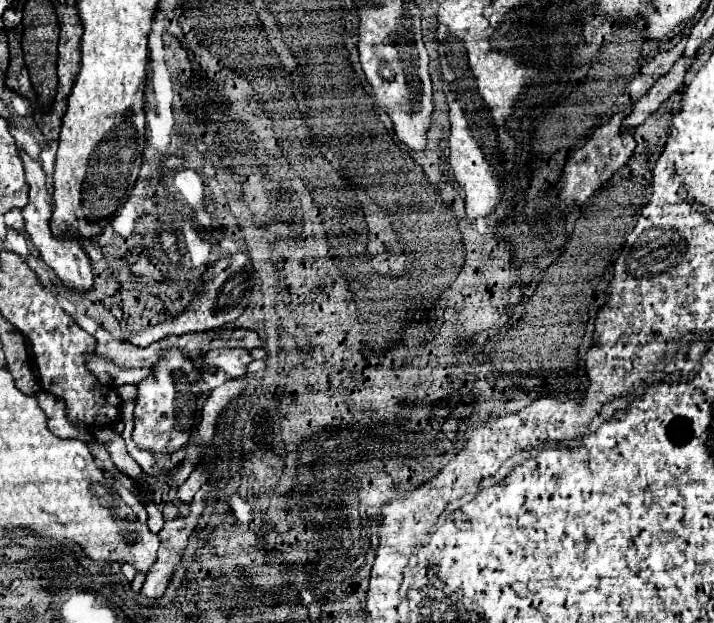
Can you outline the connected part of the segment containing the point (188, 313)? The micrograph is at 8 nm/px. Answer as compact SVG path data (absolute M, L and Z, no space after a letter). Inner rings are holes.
M238 253L238 255L230 255L230 257L222 257L218 261L214 261L212 267L206 269L206 273L202 275L202 293L198 293L194 297L194 301L176 317L152 325L144 331L134 331L128 337L128 343L136 345L136 347L148 347L154 341L160 341L168 335L182 335L182 333L190 333L190 331L206 331L206 329L216 329L216 327L224 327L230 321L236 321L244 309L250 305L250 293L254 289L254 267L252 267L252 259L248 253Z

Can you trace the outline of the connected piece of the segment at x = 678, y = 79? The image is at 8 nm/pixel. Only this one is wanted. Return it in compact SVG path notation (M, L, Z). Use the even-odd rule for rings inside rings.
M680 57L674 63L674 67L664 77L660 77L640 101L634 103L634 111L624 121L624 127L638 127L640 123L644 123L644 119L650 113L654 113L672 95L672 91L676 91L682 85L684 75L688 73L688 69L692 67L694 61L696 61L696 57Z

